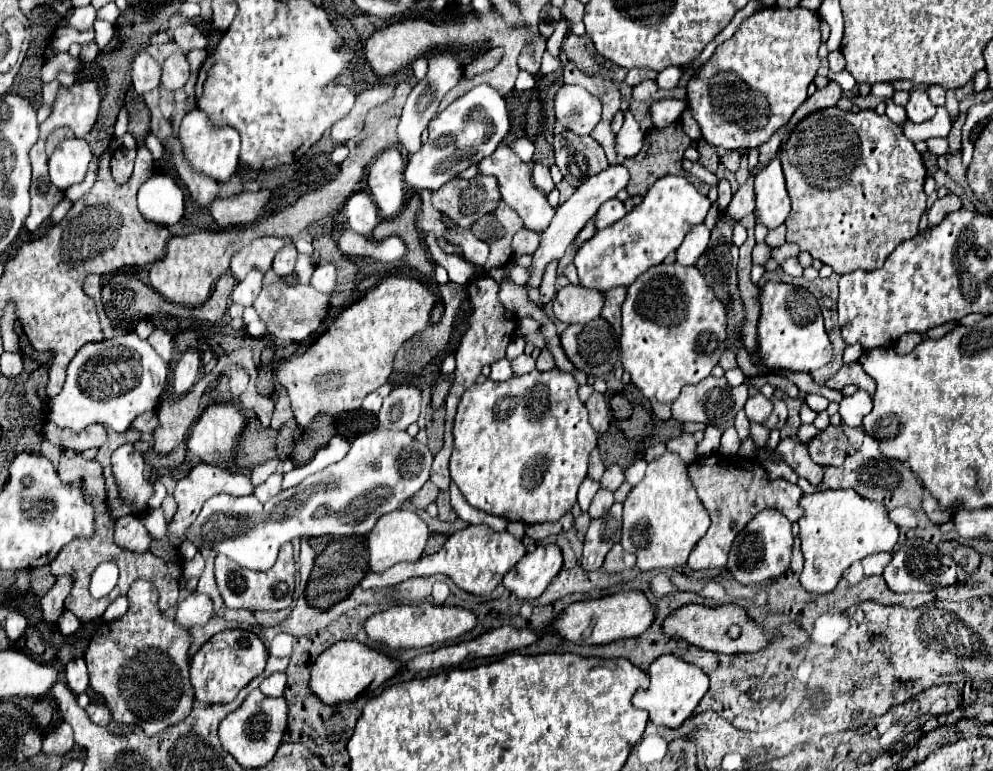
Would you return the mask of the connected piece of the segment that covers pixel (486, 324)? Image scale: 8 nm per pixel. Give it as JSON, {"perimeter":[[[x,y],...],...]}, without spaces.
{"perimeter":[[[479,276],[479,278],[471,280],[471,284],[469,284],[469,300],[473,306],[473,314],[469,318],[469,330],[463,334],[459,350],[455,354],[457,370],[453,374],[453,384],[451,384],[449,396],[445,400],[447,410],[457,410],[459,398],[463,396],[463,392],[467,388],[471,388],[477,382],[481,368],[485,364],[493,364],[493,362],[505,358],[505,348],[511,342],[511,338],[515,336],[517,316],[507,312],[507,308],[498,299],[498,292],[499,284],[490,277]]]}

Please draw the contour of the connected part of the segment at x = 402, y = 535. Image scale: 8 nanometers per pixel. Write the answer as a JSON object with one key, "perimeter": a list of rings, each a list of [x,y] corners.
{"perimeter":[[[393,510],[391,514],[385,514],[377,520],[375,528],[369,532],[369,566],[373,572],[383,572],[391,568],[397,562],[415,562],[421,558],[423,548],[429,538],[429,528],[423,518],[419,518],[411,510]]]}

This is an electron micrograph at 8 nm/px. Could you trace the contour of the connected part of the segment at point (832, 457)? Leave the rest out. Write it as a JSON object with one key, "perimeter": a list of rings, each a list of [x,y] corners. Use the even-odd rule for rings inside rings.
{"perimeter":[[[829,424],[825,430],[821,430],[809,446],[809,456],[819,464],[819,466],[841,466],[847,452],[841,448],[845,442],[841,426]]]}

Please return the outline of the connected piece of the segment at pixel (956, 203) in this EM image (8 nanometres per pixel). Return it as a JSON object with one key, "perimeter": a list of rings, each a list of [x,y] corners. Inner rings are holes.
{"perimeter":[[[949,192],[947,196],[935,200],[935,204],[931,206],[929,210],[929,224],[939,224],[947,214],[959,210],[963,204],[961,204],[961,198],[953,192]]]}

